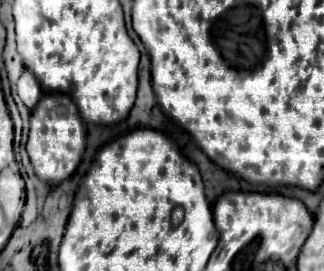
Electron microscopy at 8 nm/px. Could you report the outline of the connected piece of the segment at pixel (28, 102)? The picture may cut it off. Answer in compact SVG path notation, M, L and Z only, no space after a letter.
M26 69L24 75L18 79L18 87L16 87L16 91L18 91L20 99L24 101L24 105L26 105L28 109L32 109L32 107L38 103L40 95L42 95L42 87L40 87L40 83L36 81L36 77L34 77L28 69Z

